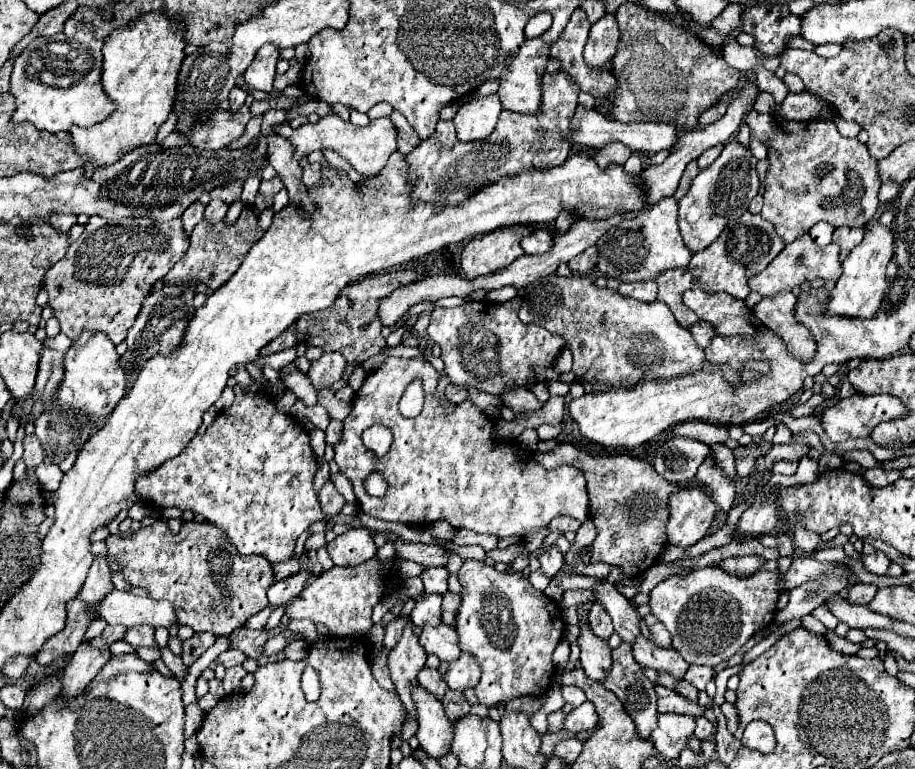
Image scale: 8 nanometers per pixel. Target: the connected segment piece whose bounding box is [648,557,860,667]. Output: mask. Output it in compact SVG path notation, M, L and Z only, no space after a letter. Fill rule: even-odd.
M796 557L788 569L786 575L778 573L754 573L750 577L734 577L724 573L720 567L702 567L702 569L692 569L686 575L674 575L668 577L664 581L660 581L652 591L650 591L650 601L648 605L652 607L652 615L656 615L664 627L670 631L672 635L672 647L682 655L682 659L686 663L694 663L694 665L708 665L708 667L716 667L720 661L730 659L736 651L740 651L744 647L744 643L760 629L768 627L774 619L776 613L776 601L778 601L778 593L780 587L778 583L784 579L784 589L794 589L802 583L806 583L808 579L816 579L822 575L838 575L838 577L848 577L850 585L860 583L858 575L846 565L846 563L820 563L812 557Z

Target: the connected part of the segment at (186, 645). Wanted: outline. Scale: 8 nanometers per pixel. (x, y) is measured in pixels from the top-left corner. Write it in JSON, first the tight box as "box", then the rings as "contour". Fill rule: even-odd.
{"box":[182,633,216,667],"contour":[[[194,633],[190,639],[182,641],[182,663],[186,667],[190,667],[208,647],[212,647],[216,641],[216,637],[212,633]]]}

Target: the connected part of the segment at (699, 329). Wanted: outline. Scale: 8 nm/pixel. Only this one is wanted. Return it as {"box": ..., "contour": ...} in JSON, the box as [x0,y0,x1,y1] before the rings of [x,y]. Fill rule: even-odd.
{"box":[688,321,714,349],"contour":[[[698,321],[698,323],[690,325],[688,331],[692,333],[692,337],[694,337],[694,341],[700,349],[704,349],[710,343],[710,339],[714,337],[714,329],[710,329],[710,325],[706,325],[704,321]]]}

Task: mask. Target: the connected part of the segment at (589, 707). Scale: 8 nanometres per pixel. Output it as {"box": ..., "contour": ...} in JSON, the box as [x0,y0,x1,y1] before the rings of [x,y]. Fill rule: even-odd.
{"box":[564,701,598,733],"contour":[[[586,701],[566,715],[564,729],[570,733],[580,733],[580,731],[594,729],[596,723],[598,723],[598,715],[594,711],[594,705],[590,701]]]}

